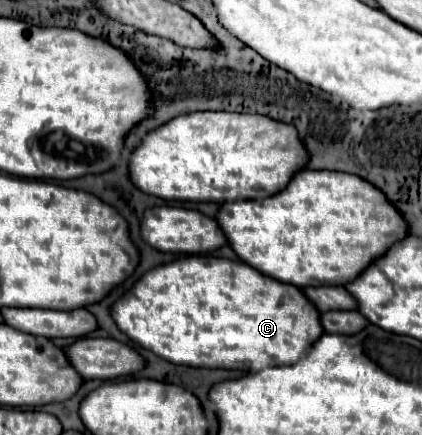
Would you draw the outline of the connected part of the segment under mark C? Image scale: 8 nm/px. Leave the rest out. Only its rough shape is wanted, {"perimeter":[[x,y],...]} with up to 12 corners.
{"perimeter":[[191,255],[115,303],[177,365],[295,365],[325,333],[299,287]]}

